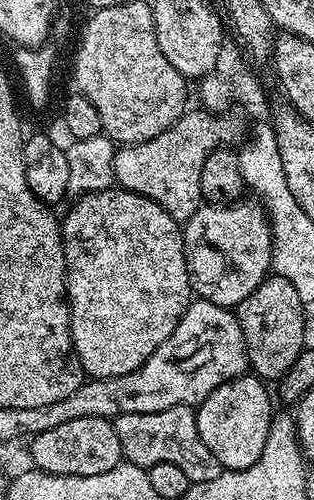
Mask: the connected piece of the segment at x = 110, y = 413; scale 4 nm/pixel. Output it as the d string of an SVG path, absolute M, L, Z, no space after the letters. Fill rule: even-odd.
M195 298L185 308L185 316L177 320L177 328L169 332L169 340L133 372L112 378L88 377L60 404L45 404L33 412L33 422L39 430L57 428L65 415L80 418L120 418L123 414L141 412L165 412L165 408L189 406L197 408L213 392L234 378L248 373L247 349L241 324L235 318L234 309L218 306L204 298Z

